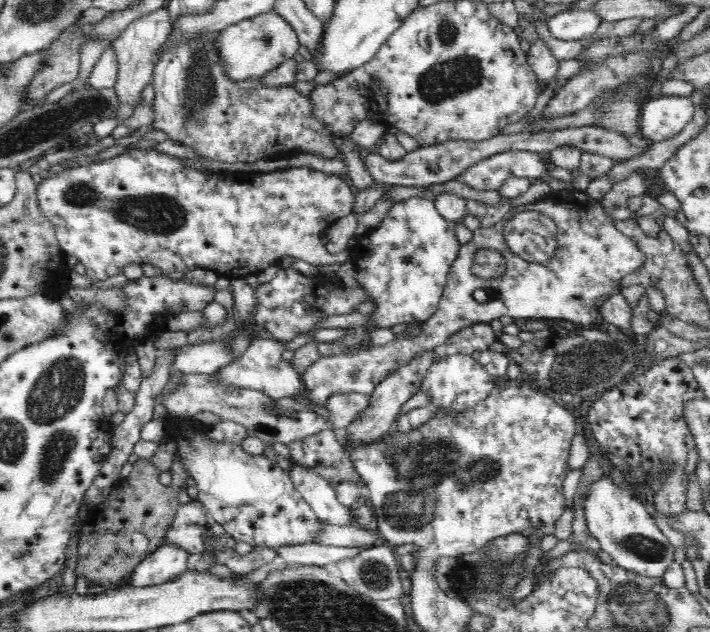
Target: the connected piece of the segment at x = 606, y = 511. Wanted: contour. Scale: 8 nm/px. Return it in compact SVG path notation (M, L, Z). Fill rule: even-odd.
M602 475L590 483L582 499L582 510L590 535L600 543L600 550L624 570L650 578L661 578L674 562L674 547L655 520L648 515L642 501L628 489L621 490L610 476Z

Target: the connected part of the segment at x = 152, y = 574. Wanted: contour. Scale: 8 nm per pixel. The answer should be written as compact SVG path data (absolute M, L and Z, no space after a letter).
M163 541L134 568L128 584L143 587L172 582L188 571L186 564L190 555L186 548Z

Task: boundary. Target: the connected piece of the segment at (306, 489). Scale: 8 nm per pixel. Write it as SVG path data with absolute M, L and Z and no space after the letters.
M293 461L289 475L297 491L320 520L340 526L353 524L354 508L347 509L340 504L336 499L336 491L326 477L313 468Z

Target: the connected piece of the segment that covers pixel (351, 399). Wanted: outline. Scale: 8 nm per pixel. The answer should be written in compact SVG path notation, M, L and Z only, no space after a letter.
M348 392L332 396L326 406L329 413L328 422L334 430L348 428L360 414L364 413L370 405L371 396L360 392Z

